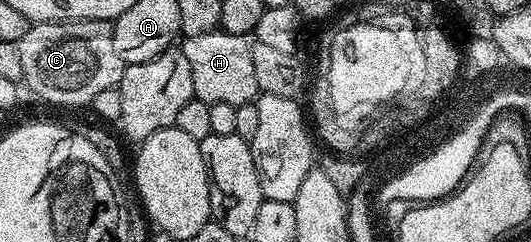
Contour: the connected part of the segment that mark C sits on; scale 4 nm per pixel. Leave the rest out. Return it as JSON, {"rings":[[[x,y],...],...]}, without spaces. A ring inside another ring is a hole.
{"rings":[[[72,19],[54,23],[35,23],[28,26],[25,37],[19,42],[23,83],[31,86],[35,95],[40,95],[47,103],[60,103],[63,107],[79,107],[90,104],[101,89],[118,87],[123,76],[124,62],[121,53],[113,46],[112,24],[102,19]]]}

